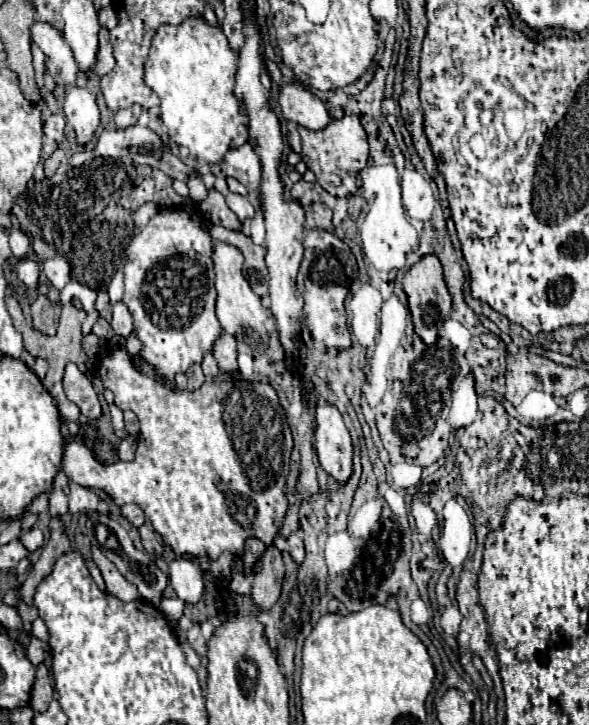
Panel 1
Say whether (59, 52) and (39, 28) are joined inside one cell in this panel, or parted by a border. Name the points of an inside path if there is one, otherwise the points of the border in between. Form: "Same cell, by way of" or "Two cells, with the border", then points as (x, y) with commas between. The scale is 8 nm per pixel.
Same cell, by way of (52, 39)

